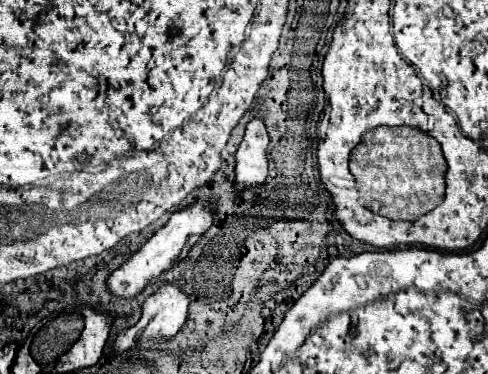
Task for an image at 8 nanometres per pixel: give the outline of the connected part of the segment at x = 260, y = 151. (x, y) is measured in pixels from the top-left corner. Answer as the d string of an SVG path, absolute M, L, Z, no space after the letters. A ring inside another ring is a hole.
M252 119L236 151L236 179L234 179L236 191L244 191L262 185L266 181L268 145L270 145L270 135L264 119Z

